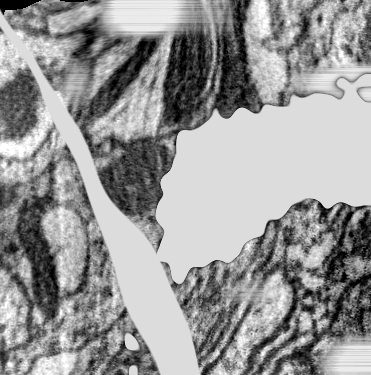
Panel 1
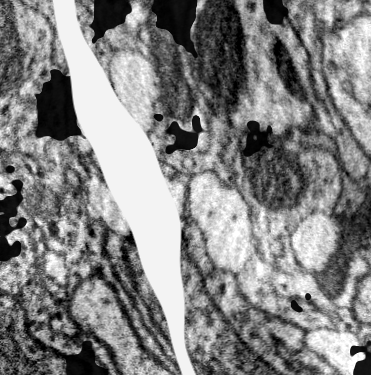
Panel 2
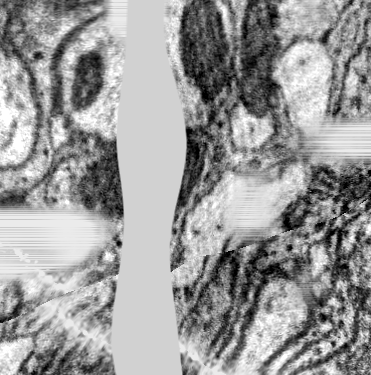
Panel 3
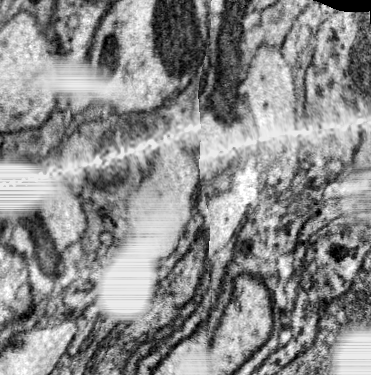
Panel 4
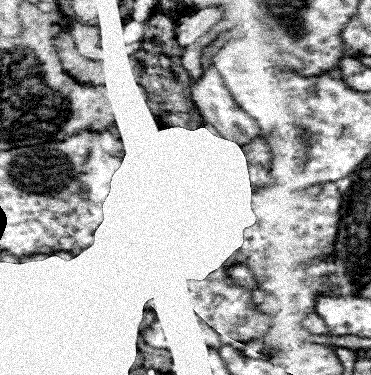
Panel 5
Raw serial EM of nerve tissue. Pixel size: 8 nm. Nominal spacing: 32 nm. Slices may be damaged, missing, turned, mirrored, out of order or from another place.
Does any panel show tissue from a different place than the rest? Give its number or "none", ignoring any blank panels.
5

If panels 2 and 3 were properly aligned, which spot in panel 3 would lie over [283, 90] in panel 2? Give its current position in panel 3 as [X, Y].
[97, 103]

